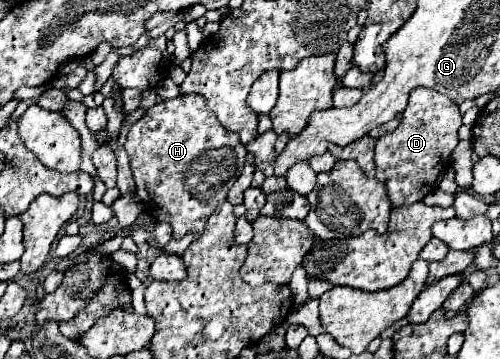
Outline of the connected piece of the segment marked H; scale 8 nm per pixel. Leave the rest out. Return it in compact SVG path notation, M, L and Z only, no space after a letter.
M183 94L173 100L163 100L151 106L141 120L137 120L127 134L125 150L131 160L131 170L135 178L135 196L143 204L145 212L149 212L157 222L169 222L173 226L173 238L183 238L189 230L193 234L201 234L207 218L213 214L217 206L221 206L239 178L247 148L239 142L239 134L225 130L219 126L215 114L207 110L203 96L199 94Z

